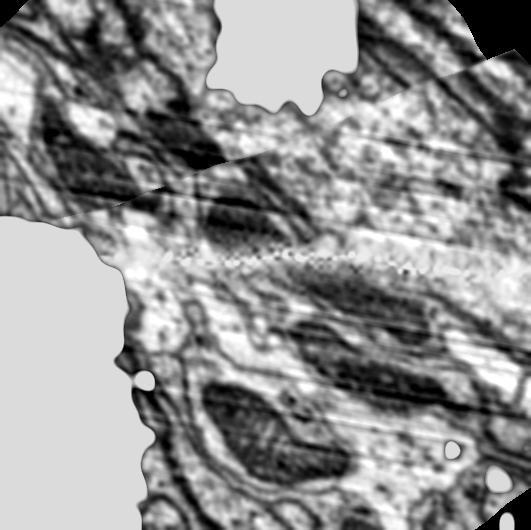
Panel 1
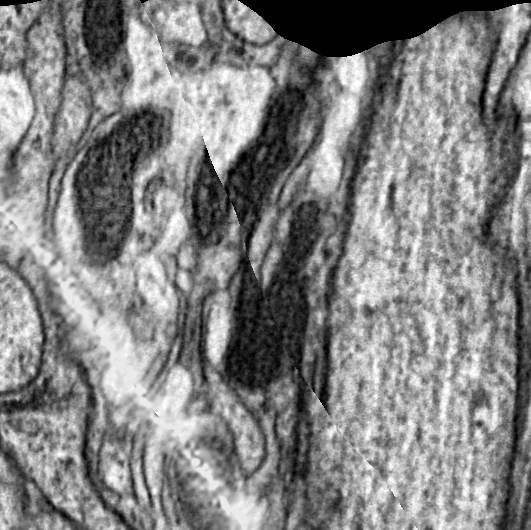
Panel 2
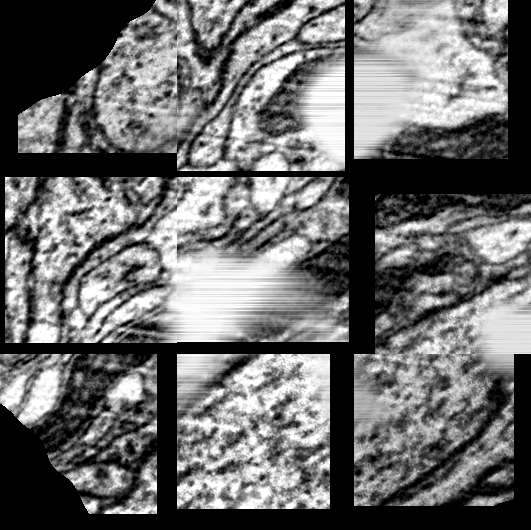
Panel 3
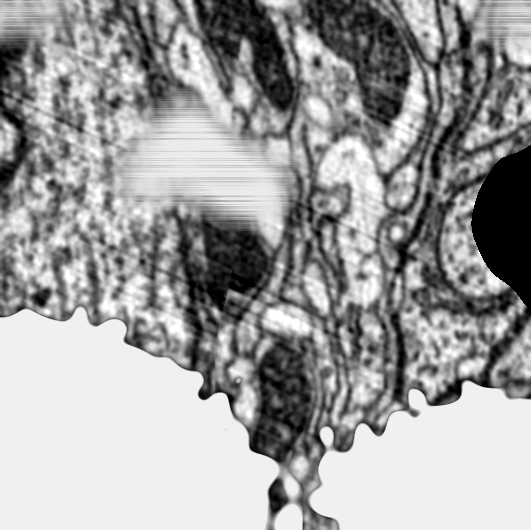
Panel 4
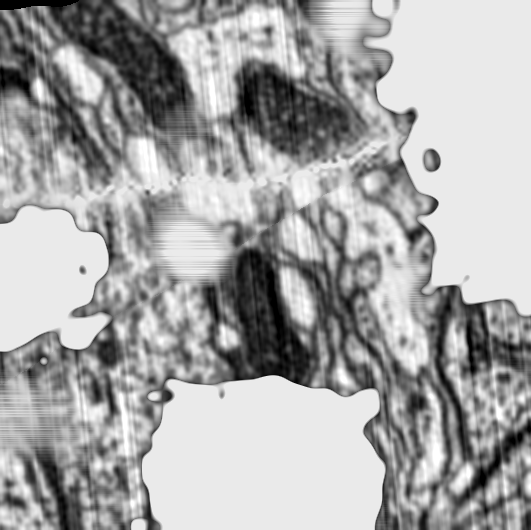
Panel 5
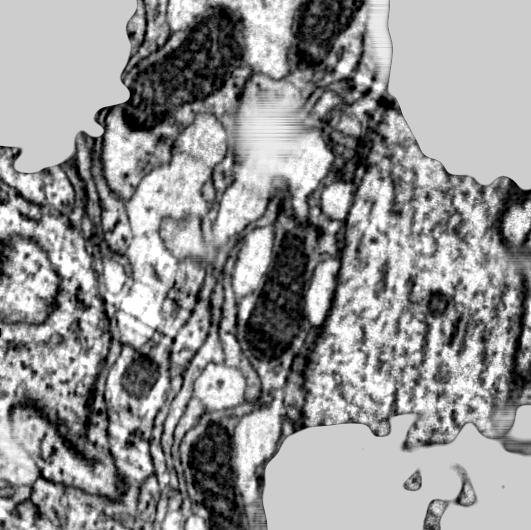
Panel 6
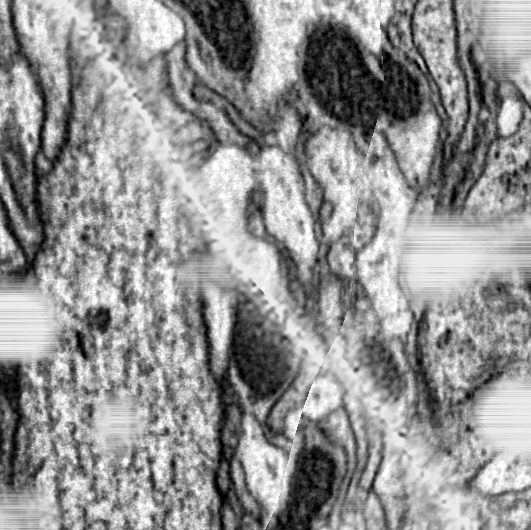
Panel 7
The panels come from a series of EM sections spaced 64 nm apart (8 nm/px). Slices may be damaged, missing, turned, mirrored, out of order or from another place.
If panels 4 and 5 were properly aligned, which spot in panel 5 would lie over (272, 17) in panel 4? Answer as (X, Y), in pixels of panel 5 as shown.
(223, 127)

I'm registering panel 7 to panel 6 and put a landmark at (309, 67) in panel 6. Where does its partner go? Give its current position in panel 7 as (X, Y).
(238, 78)

